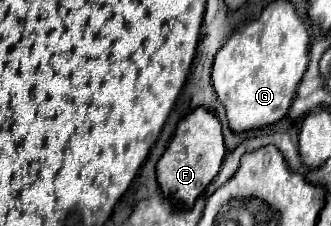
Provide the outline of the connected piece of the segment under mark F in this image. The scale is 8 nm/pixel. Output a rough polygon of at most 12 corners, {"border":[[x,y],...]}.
{"border":[[210,110],[180,120],[158,160],[164,198],[192,208],[218,174],[222,126]]}

